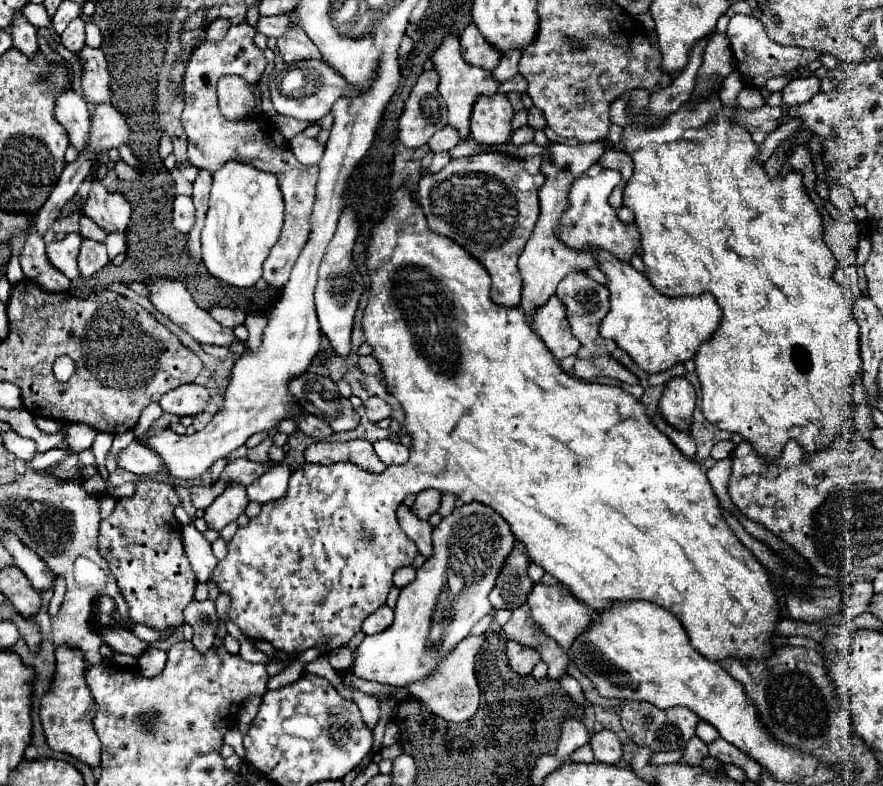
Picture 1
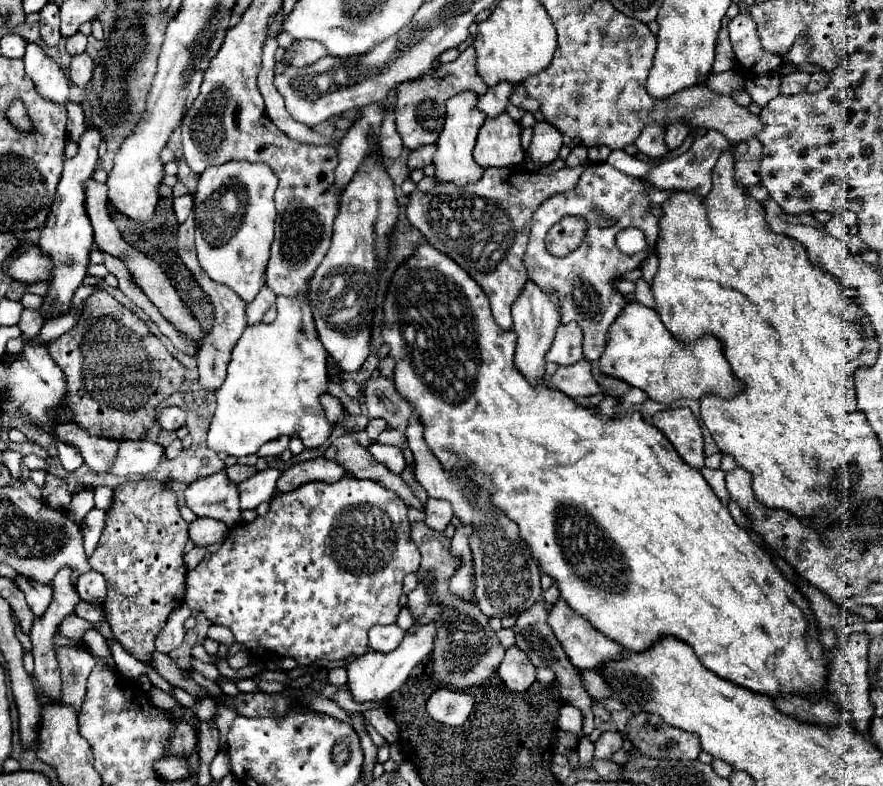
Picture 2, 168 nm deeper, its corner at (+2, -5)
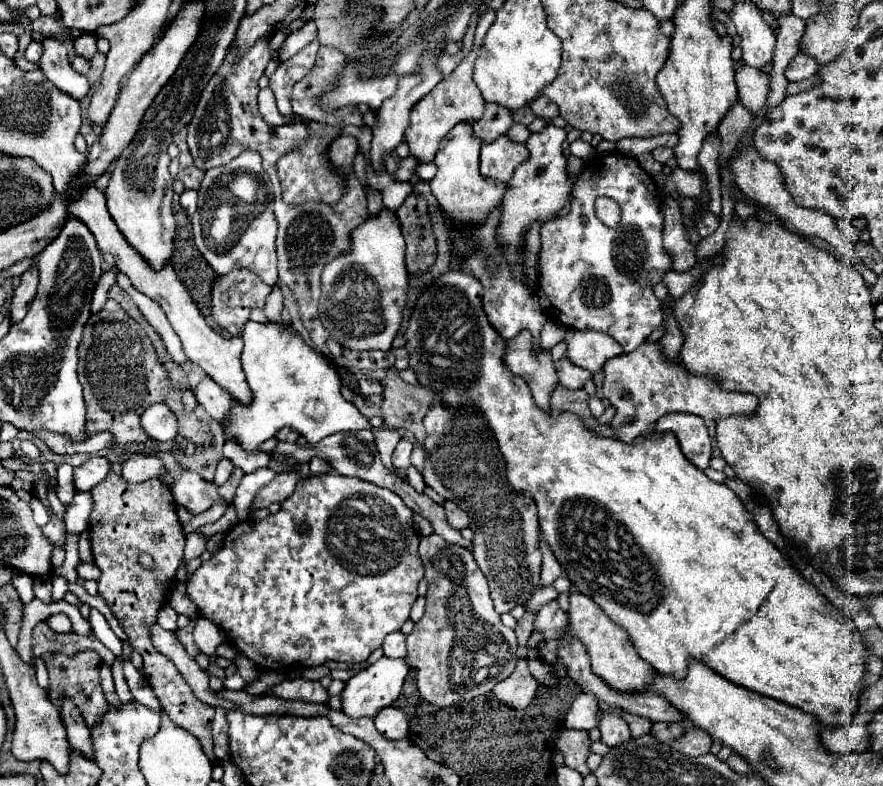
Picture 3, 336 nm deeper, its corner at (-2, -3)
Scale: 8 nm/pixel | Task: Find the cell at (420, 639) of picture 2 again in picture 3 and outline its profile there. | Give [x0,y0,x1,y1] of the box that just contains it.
[342,657,410,717]

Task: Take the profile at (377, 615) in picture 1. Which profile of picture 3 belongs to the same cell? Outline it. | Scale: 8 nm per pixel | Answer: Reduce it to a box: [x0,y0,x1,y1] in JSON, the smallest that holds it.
[384,631,406,657]

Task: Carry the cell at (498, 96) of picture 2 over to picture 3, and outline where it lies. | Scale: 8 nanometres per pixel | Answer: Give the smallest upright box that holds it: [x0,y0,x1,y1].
[472,103,512,141]

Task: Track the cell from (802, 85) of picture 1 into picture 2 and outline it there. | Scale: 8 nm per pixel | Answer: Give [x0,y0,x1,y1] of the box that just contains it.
[780,71,810,95]

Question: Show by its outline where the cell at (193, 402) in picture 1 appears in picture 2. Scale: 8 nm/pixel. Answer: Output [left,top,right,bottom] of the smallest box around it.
[156,407,186,431]

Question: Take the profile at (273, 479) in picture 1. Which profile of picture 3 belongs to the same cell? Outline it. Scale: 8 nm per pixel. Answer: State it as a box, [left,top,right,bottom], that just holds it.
[232,467,276,521]

